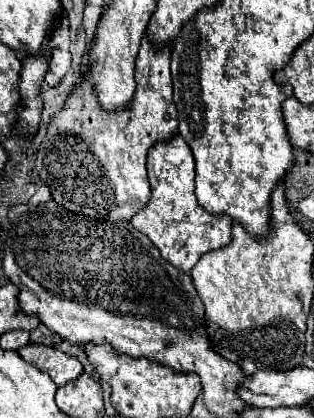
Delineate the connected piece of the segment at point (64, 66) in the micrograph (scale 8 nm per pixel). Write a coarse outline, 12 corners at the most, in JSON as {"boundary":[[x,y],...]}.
{"boundary":[[50,49],[48,71],[50,87],[70,71],[70,51]]}

